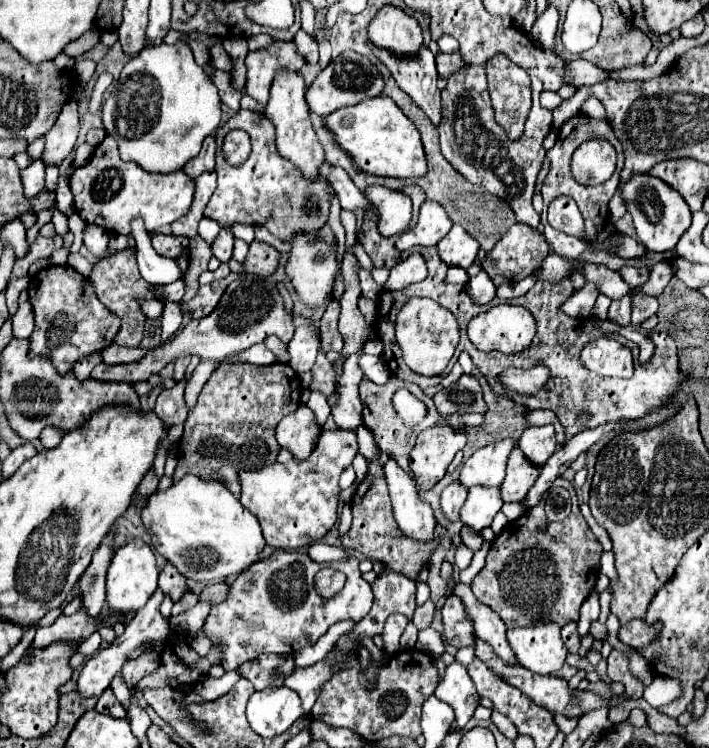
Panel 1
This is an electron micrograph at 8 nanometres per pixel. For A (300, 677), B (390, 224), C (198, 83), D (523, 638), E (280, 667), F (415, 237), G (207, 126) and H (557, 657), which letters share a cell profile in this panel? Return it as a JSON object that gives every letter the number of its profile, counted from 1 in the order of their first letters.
{"A":1,"B":2,"C":3,"D":4,"E":5,"F":6,"G":3,"H":4}

